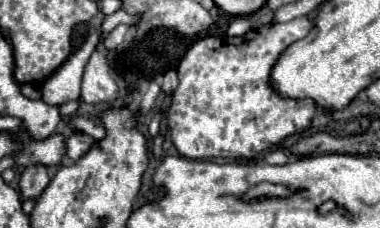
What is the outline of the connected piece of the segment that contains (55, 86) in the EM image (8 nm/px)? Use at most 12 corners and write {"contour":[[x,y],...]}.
{"contour":[[101,27],[44,84],[42,100],[62,106],[78,100],[84,66]]}

